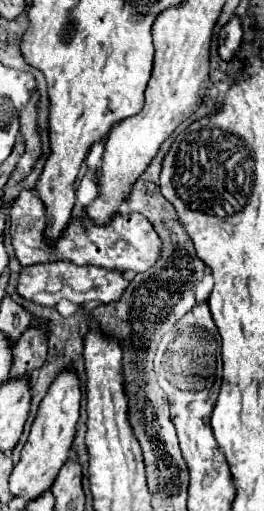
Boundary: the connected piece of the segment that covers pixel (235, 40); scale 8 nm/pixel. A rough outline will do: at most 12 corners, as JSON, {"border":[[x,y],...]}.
{"border":[[232,17],[218,33],[218,55],[234,57],[242,43],[242,25]]}

